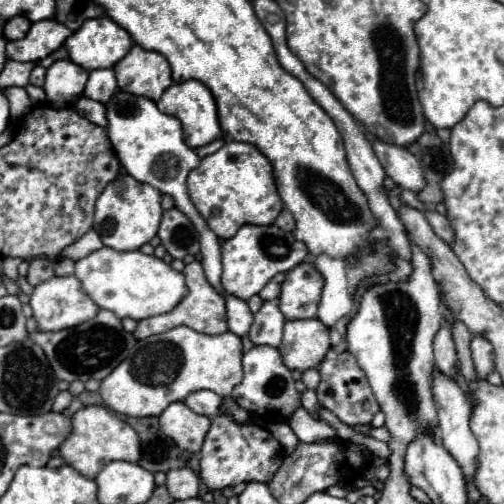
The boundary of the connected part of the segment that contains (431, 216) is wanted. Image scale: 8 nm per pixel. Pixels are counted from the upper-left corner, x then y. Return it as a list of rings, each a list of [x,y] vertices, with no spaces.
[[[427,211],[425,213],[425,217],[427,217],[427,221],[429,221],[429,225],[433,227],[433,231],[435,231],[435,235],[439,237],[439,239],[443,239],[445,243],[453,243],[453,229],[451,229],[451,225],[449,225],[449,221],[447,221],[447,217],[445,215],[441,215],[441,213],[437,213],[437,211]]]

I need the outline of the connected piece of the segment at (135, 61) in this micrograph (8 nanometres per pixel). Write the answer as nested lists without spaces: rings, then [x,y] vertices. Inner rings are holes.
[[[135,45],[115,67],[117,83],[123,91],[159,101],[163,91],[173,85],[171,67],[157,51]]]

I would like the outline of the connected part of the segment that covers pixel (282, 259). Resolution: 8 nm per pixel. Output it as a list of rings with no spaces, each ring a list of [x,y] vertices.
[[[243,225],[231,239],[221,247],[223,251],[223,287],[227,293],[239,299],[249,299],[259,293],[267,281],[277,273],[287,273],[299,265],[309,253],[305,243],[297,241],[293,233],[279,229],[277,225]]]

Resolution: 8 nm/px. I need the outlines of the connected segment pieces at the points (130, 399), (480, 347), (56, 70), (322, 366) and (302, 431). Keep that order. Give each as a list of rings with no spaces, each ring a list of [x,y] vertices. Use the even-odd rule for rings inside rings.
[[[179,325],[165,333],[137,341],[131,355],[101,381],[99,393],[105,405],[115,413],[129,417],[161,415],[169,403],[183,401],[189,393],[201,389],[229,397],[233,387],[243,379],[241,357],[241,337],[235,333],[225,331],[221,335],[205,335]]]
[[[473,337],[471,355],[473,355],[473,365],[475,365],[475,371],[477,371],[477,377],[479,379],[487,379],[487,375],[495,369],[493,345],[487,339]]]
[[[59,59],[47,69],[45,77],[45,93],[47,93],[47,103],[51,107],[71,107],[85,89],[89,71],[83,69],[81,65],[69,61],[69,59]]]
[[[341,353],[335,359],[323,359],[319,363],[319,373],[321,373],[321,383],[317,387],[317,397],[319,403],[329,409],[333,415],[337,415],[337,419],[349,427],[357,427],[357,425],[369,425],[373,415],[379,411],[379,403],[375,401],[369,381],[365,377],[365,373],[361,371],[361,367],[357,365],[357,359],[351,353]]]
[[[299,407],[289,419],[289,427],[295,431],[299,441],[303,443],[319,443],[319,441],[337,441],[335,429],[321,419],[313,419],[303,407]]]

